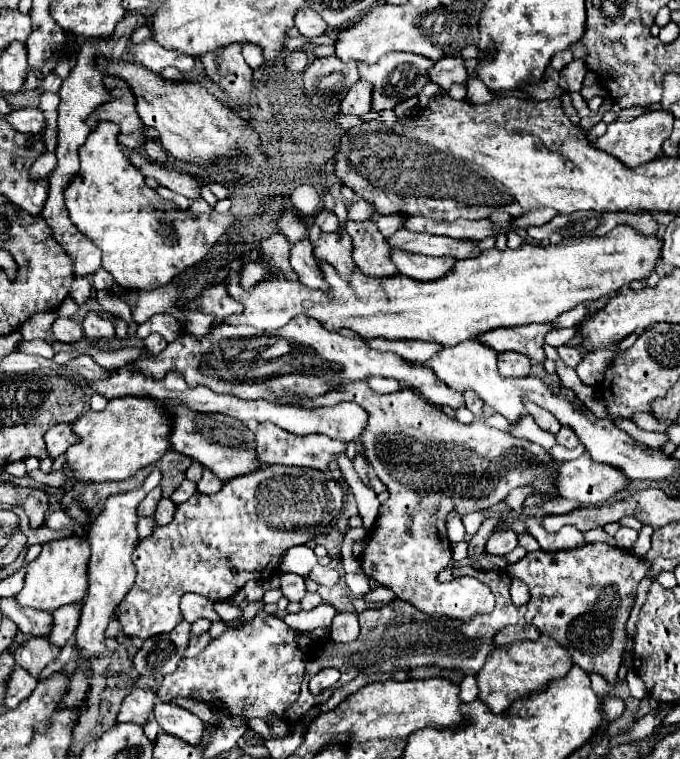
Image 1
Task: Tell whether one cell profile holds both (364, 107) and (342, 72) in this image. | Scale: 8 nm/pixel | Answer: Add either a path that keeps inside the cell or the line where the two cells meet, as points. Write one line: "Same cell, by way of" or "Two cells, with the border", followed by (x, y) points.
Two cells, with the border (339, 114), (340, 103), (348, 94), (350, 87), (352, 87), (352, 85), (354, 85), (356, 81), (360, 80)

